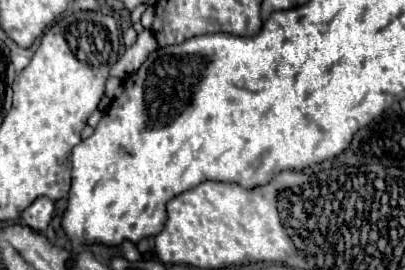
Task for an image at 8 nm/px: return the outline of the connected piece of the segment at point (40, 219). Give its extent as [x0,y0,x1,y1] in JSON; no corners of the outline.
[21,196,55,232]

